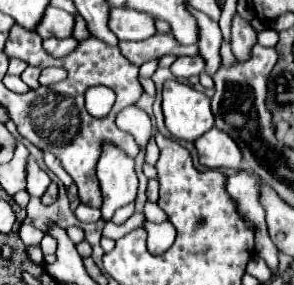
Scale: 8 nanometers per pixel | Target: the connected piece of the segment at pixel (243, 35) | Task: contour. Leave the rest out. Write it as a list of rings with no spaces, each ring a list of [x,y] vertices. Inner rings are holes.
[[[234,16],[234,22],[232,22],[232,44],[230,44],[234,56],[240,62],[248,60],[254,44],[256,44],[256,30],[252,28],[250,20]]]

